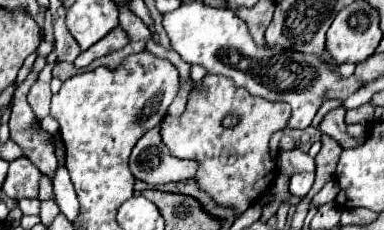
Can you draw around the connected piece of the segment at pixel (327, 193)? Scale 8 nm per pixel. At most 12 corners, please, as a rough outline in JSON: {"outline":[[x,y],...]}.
{"outline":[[329,181],[329,185],[319,191],[311,205],[321,207],[335,201],[339,193],[339,183]]}

